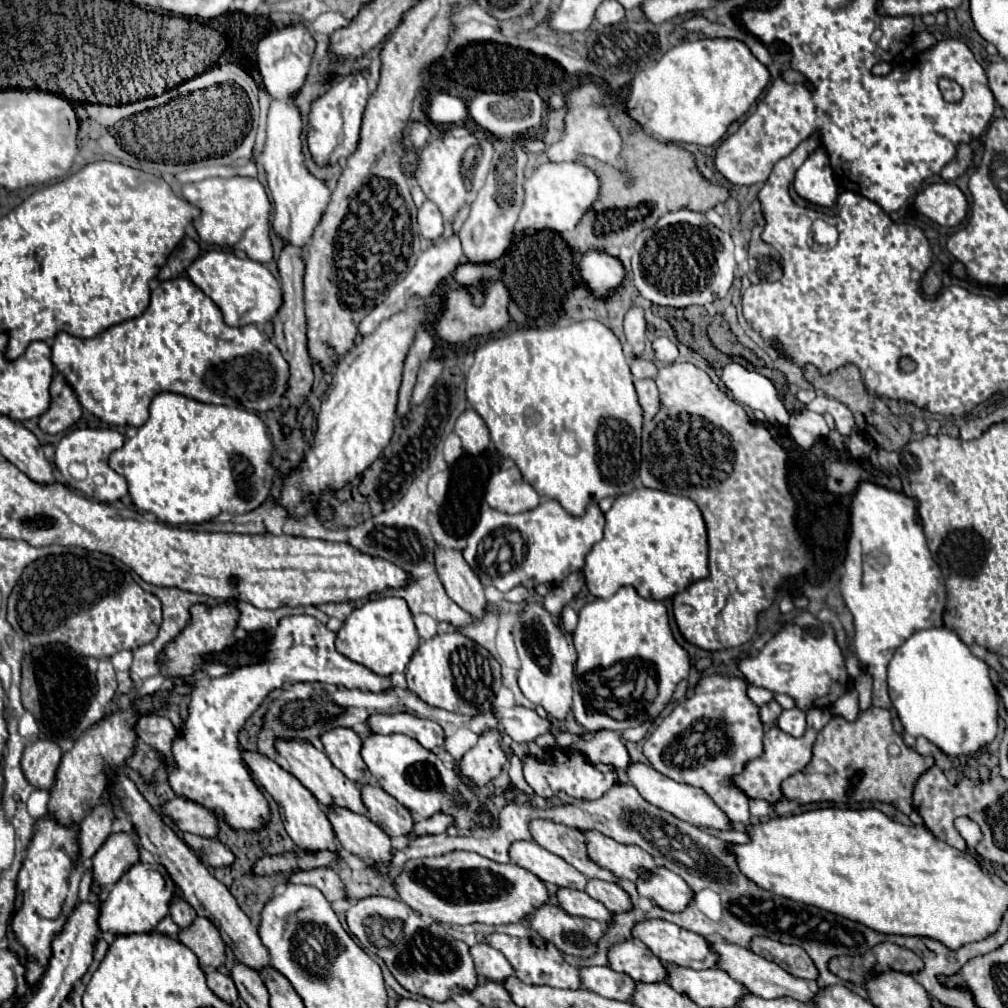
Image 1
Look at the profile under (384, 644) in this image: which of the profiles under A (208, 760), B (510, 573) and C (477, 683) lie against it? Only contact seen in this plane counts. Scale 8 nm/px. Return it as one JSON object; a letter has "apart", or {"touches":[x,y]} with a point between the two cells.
{"A":{"touches":[355,661]},"B":"apart","C":{"touches":[411,656]}}

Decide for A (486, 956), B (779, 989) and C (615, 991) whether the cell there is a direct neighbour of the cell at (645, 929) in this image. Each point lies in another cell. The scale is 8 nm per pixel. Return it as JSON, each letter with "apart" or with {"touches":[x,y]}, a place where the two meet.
{"A":"apart","B":{"touches":[713,952]},"C":"apart"}

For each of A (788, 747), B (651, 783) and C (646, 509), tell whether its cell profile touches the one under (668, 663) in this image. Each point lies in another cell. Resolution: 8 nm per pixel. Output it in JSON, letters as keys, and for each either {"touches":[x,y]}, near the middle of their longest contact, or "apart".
{"A":"apart","B":"apart","C":{"touches":[635,592]}}

